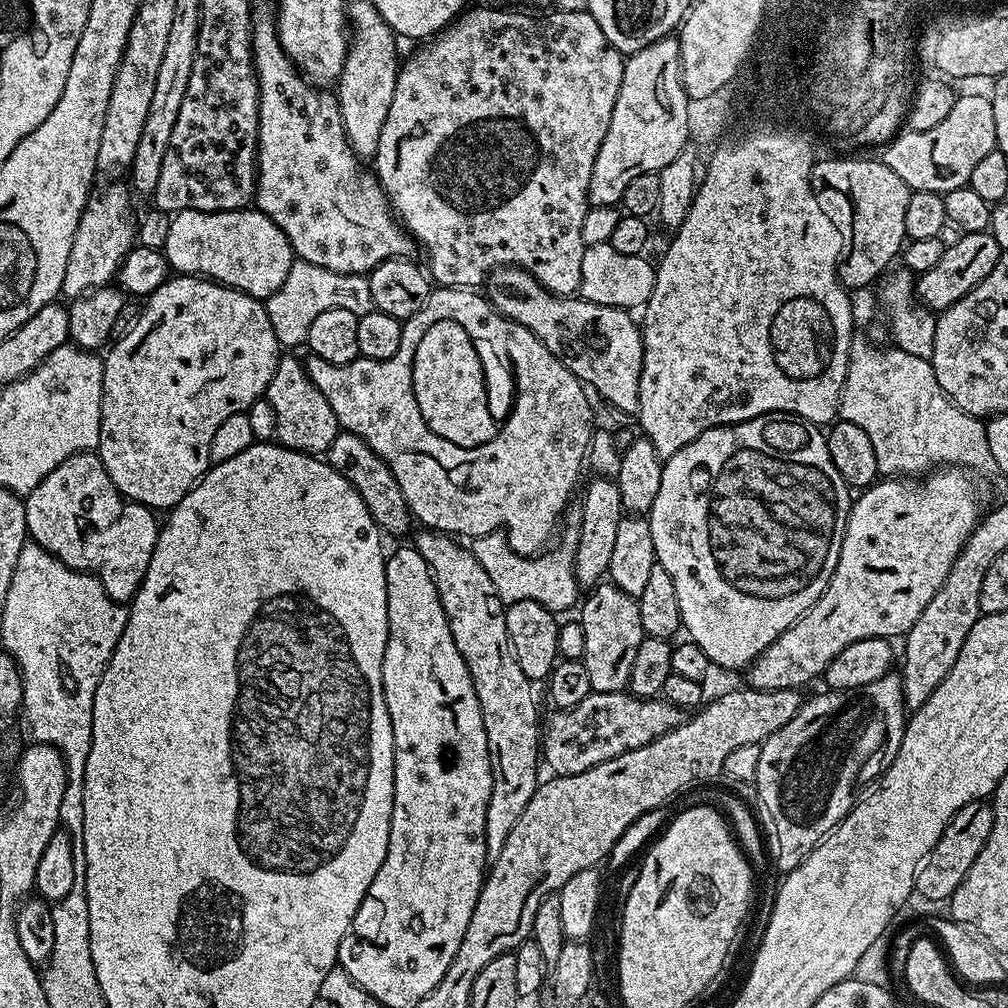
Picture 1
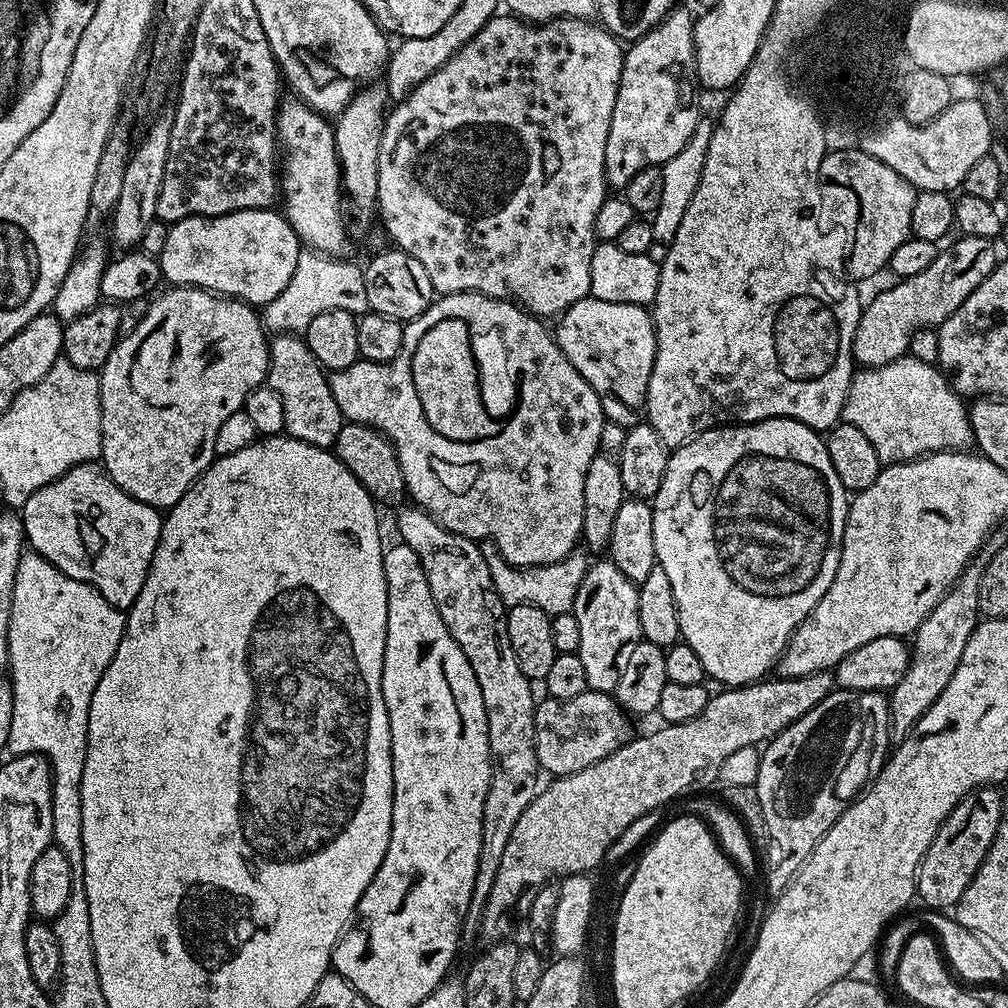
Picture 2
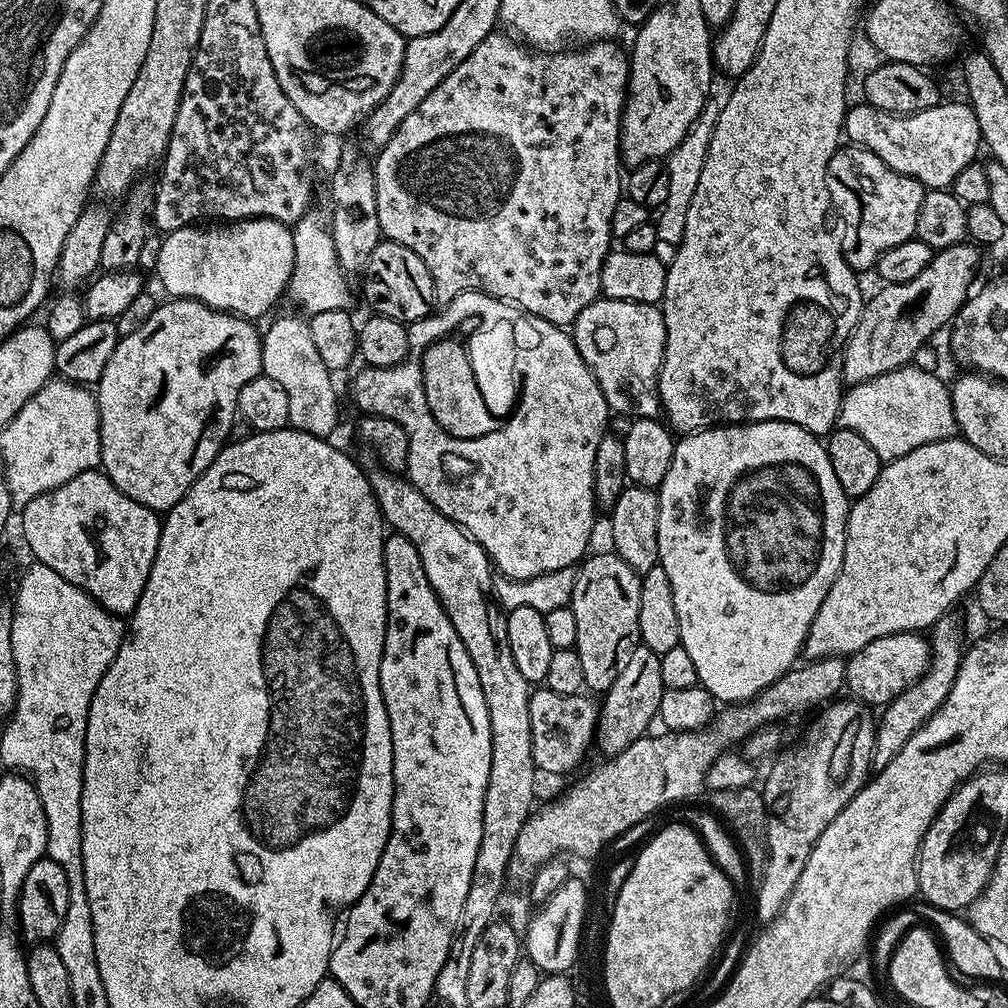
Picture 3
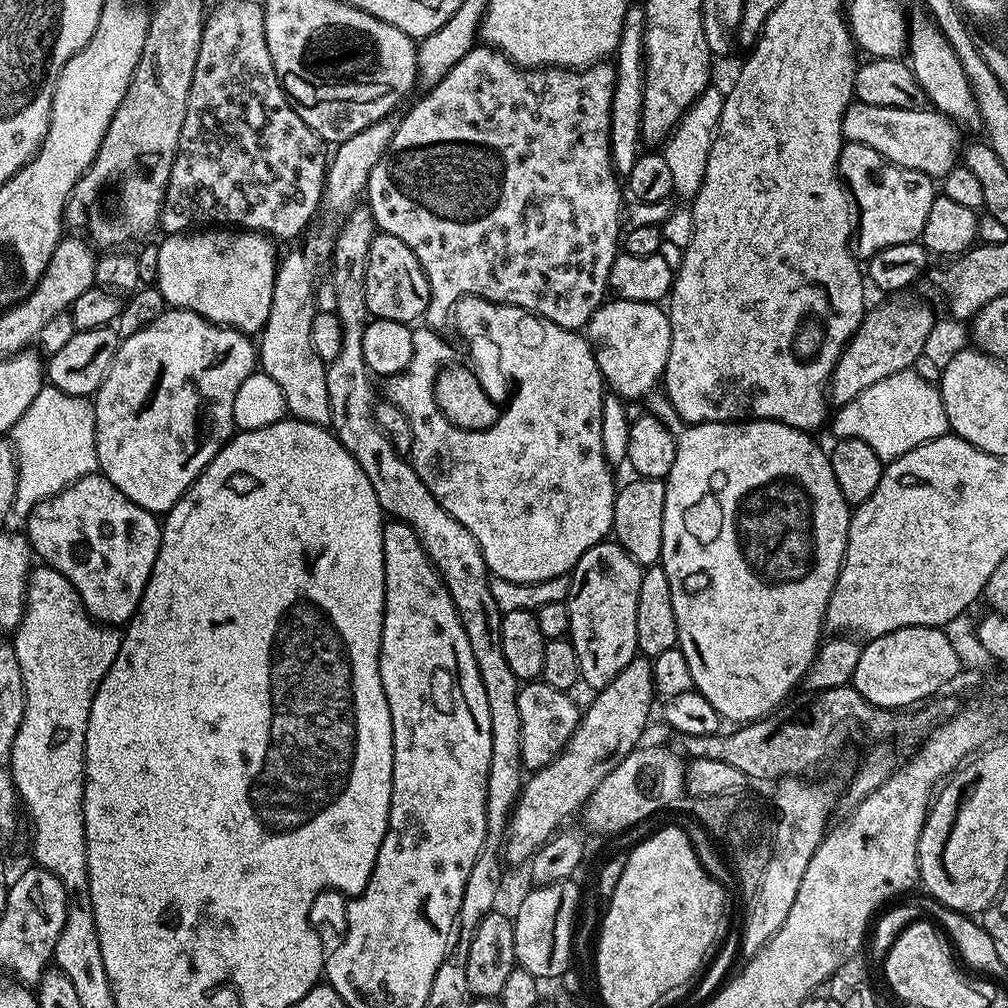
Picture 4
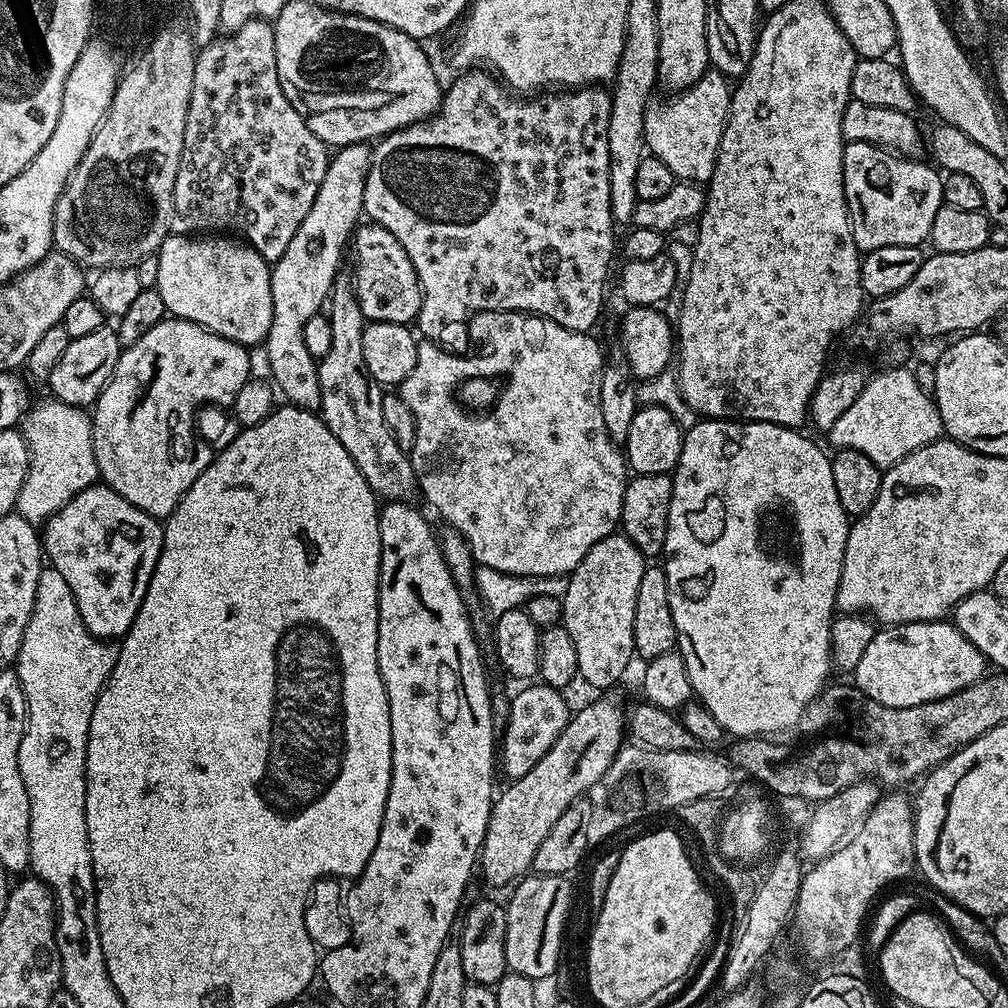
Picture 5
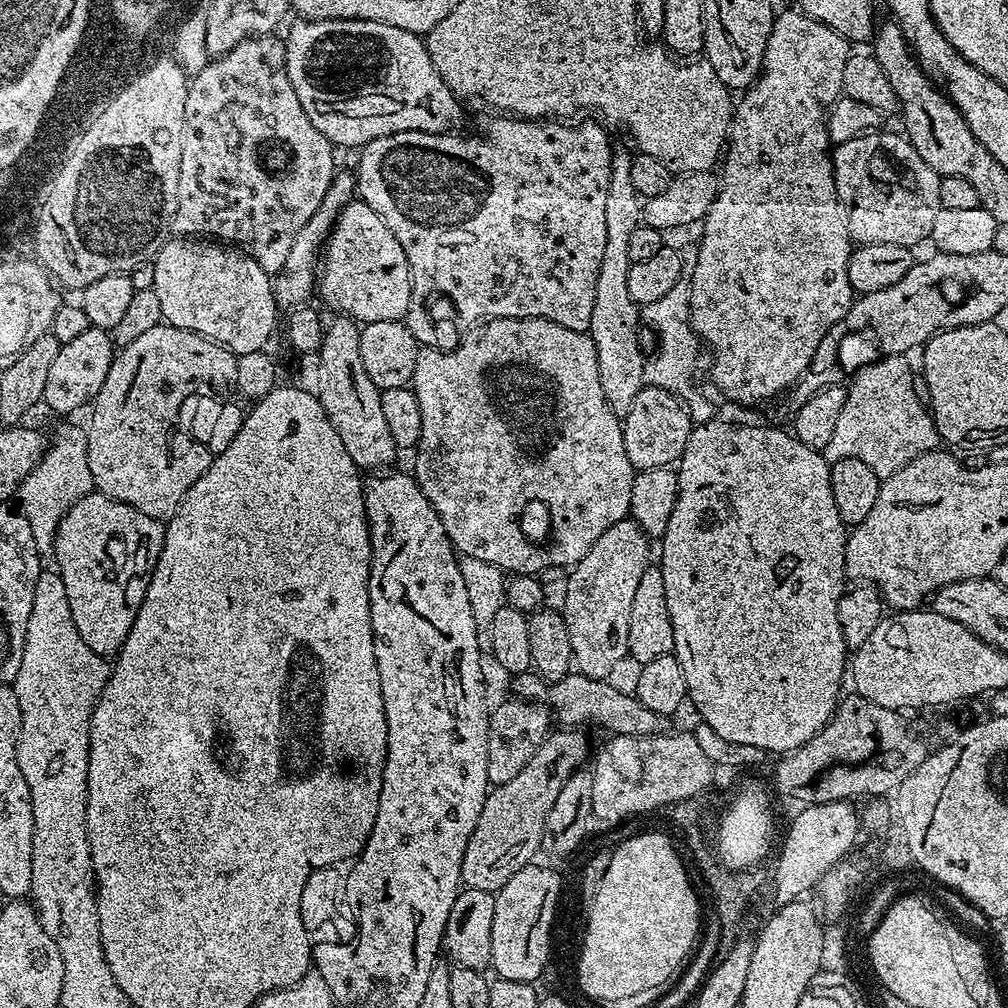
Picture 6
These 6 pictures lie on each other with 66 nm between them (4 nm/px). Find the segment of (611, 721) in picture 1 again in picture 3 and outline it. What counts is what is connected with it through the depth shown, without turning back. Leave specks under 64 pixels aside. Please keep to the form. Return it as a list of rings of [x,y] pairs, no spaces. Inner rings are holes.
[[[547,686],[537,687],[533,691],[530,698],[530,746],[541,773],[560,776],[563,772],[572,772],[583,762],[588,747],[593,747],[600,723],[600,710],[597,701],[591,700],[591,695],[584,695],[588,694],[558,694]]]

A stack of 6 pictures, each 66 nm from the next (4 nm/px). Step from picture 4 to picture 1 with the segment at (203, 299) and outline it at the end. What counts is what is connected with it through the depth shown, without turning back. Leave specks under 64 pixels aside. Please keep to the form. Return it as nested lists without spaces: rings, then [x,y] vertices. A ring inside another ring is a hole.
[[[255,207],[235,208],[229,212],[203,212],[202,210],[182,210],[175,213],[169,222],[166,242],[162,249],[168,259],[168,267],[173,273],[186,276],[203,276],[227,288],[238,291],[264,302],[282,286],[294,261],[294,253],[286,234],[265,212]]]

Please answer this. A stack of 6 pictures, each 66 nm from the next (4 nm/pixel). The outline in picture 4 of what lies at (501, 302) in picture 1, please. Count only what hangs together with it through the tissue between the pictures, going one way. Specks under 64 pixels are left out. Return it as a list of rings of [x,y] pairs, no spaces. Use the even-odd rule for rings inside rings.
[[[619,298],[609,299],[588,319],[586,339],[598,362],[598,370],[604,376],[605,385],[612,387],[613,384],[616,387],[613,388],[615,395],[621,400],[625,402],[640,400],[643,396],[650,395],[655,388],[657,391],[664,374],[664,367],[670,358],[670,322],[667,311],[659,303],[647,304]]]

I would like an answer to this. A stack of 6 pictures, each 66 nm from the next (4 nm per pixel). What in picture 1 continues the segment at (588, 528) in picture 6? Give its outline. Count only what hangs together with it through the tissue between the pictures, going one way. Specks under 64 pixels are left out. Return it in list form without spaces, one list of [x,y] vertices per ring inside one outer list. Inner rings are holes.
[[[440,286],[429,291],[428,302],[422,310],[403,321],[402,346],[398,346],[398,354],[394,354],[394,358],[357,358],[348,364],[335,364],[326,362],[326,358],[309,355],[303,365],[314,386],[326,394],[326,402],[330,402],[330,410],[334,410],[334,418],[338,418],[341,429],[358,434],[358,438],[362,438],[370,450],[378,454],[378,458],[388,463],[394,478],[398,478],[398,486],[402,486],[402,498],[406,498],[409,513],[415,519],[417,516],[425,529],[447,532],[456,538],[475,538],[503,530],[515,552],[523,556],[538,556],[553,543],[569,507],[568,499],[580,480],[580,467],[583,469],[586,464],[594,423],[592,404],[588,401],[589,393],[585,385],[557,356],[546,350],[544,343],[534,333],[514,322],[514,326],[504,326],[504,334],[508,334],[508,350],[518,364],[520,406],[514,416],[490,416],[492,424],[496,424],[496,432],[490,438],[470,446],[458,446],[450,442],[447,434],[435,428],[435,423],[428,424],[429,417],[426,412],[424,417],[420,400],[416,397],[420,334],[432,322],[444,316],[454,316],[466,326],[482,324],[480,332],[498,332],[500,326],[496,328],[496,311],[487,295],[479,291]]]

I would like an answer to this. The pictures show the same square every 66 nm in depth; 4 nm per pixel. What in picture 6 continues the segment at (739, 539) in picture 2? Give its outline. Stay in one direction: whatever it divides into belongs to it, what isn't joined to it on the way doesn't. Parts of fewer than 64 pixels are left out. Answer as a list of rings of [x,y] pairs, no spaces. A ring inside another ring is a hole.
[[[713,418],[704,424],[697,424],[693,427],[690,438],[686,442],[686,450],[678,461],[678,498],[674,502],[674,514],[670,514],[670,526],[666,526],[666,534],[662,538],[664,544],[658,548],[658,566],[662,570],[662,582],[666,582],[666,610],[670,610],[670,622],[674,626],[674,655],[682,666],[686,674],[686,686],[691,703],[696,703],[696,708],[700,711],[699,719],[706,722],[714,731],[726,738],[726,742],[734,742],[742,746],[760,746],[762,749],[773,754],[787,754],[796,751],[810,738],[814,738],[822,729],[827,726],[832,718],[832,713],[836,710],[836,705],[841,699],[840,679],[845,679],[846,665],[850,660],[850,649],[848,643],[844,641],[844,631],[838,620],[838,602],[846,591],[846,573],[844,571],[844,550],[848,545],[848,532],[844,519],[838,514],[838,506],[834,506],[834,490],[830,490],[830,466],[826,461],[823,451],[806,446],[795,434],[780,428],[755,428],[752,424],[727,424],[721,418]]]

